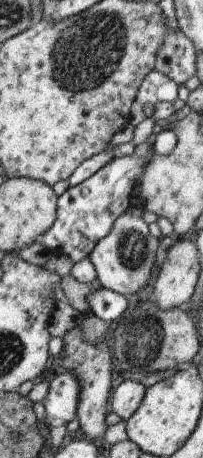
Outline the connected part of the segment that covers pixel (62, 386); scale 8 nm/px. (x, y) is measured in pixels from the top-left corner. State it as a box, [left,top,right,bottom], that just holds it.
[41,371,80,440]

